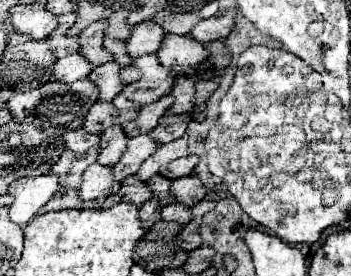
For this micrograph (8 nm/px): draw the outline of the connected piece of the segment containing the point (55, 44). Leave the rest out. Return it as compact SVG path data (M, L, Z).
M60 24L60 28L54 30L54 32L48 36L48 40L46 40L46 42L52 46L52 52L57 59L80 50L80 44L76 42L76 38L70 38L70 36L66 34L68 30L70 30L70 28L66 28L66 26Z

